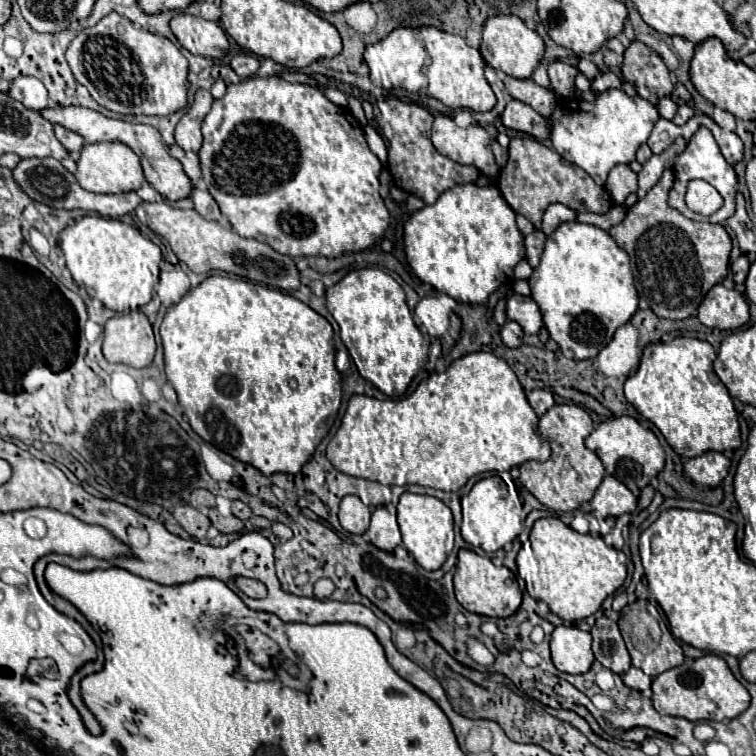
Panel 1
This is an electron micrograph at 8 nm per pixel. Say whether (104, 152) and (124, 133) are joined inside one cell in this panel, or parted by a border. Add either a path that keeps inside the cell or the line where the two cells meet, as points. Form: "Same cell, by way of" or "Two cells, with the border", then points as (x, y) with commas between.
Two cells, with the border (85, 143), (91, 144), (105, 141), (125, 143), (127, 147), (130, 147), (139, 156), (146, 181)

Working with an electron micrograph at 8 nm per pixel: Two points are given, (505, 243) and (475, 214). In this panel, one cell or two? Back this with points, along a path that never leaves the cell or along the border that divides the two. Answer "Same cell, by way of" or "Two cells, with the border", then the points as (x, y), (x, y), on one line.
Same cell, by way of (490, 223)

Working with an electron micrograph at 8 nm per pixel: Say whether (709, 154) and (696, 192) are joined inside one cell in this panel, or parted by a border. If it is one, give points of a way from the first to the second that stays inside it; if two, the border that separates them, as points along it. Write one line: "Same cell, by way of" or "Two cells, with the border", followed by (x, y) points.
Two cells, with the border (723, 201), (717, 189), (703, 180), (691, 181), (688, 184), (686, 193)

